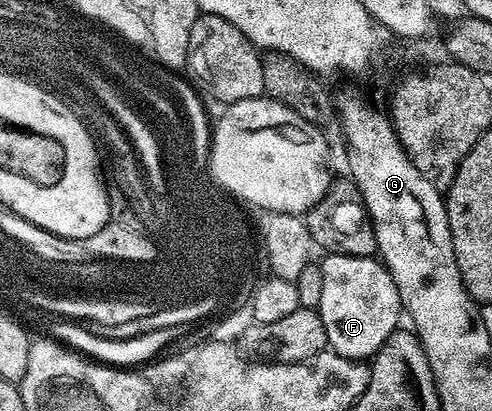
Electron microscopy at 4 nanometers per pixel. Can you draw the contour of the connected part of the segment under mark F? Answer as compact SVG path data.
M338 252L331 256L322 261L324 278L318 306L322 327L326 327L328 349L352 361L371 359L401 324L398 287L388 273L388 266L376 257L351 257Z

